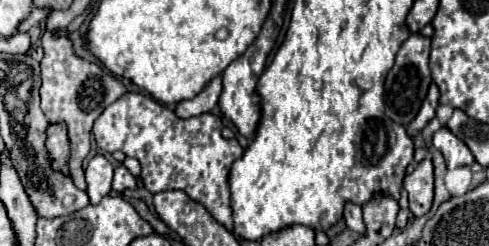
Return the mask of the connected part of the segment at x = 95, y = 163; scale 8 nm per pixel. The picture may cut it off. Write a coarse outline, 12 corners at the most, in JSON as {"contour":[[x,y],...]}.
{"contour":[[96,154],[86,168],[90,204],[112,188],[114,168]]}

